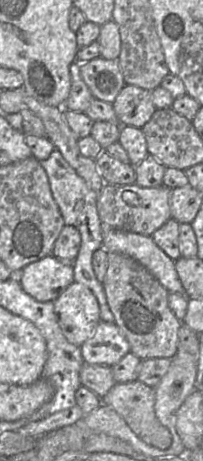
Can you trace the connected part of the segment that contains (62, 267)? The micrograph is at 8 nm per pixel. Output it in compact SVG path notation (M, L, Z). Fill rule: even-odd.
M49 254L26 265L16 277L23 290L37 301L54 301L74 282L73 264Z

